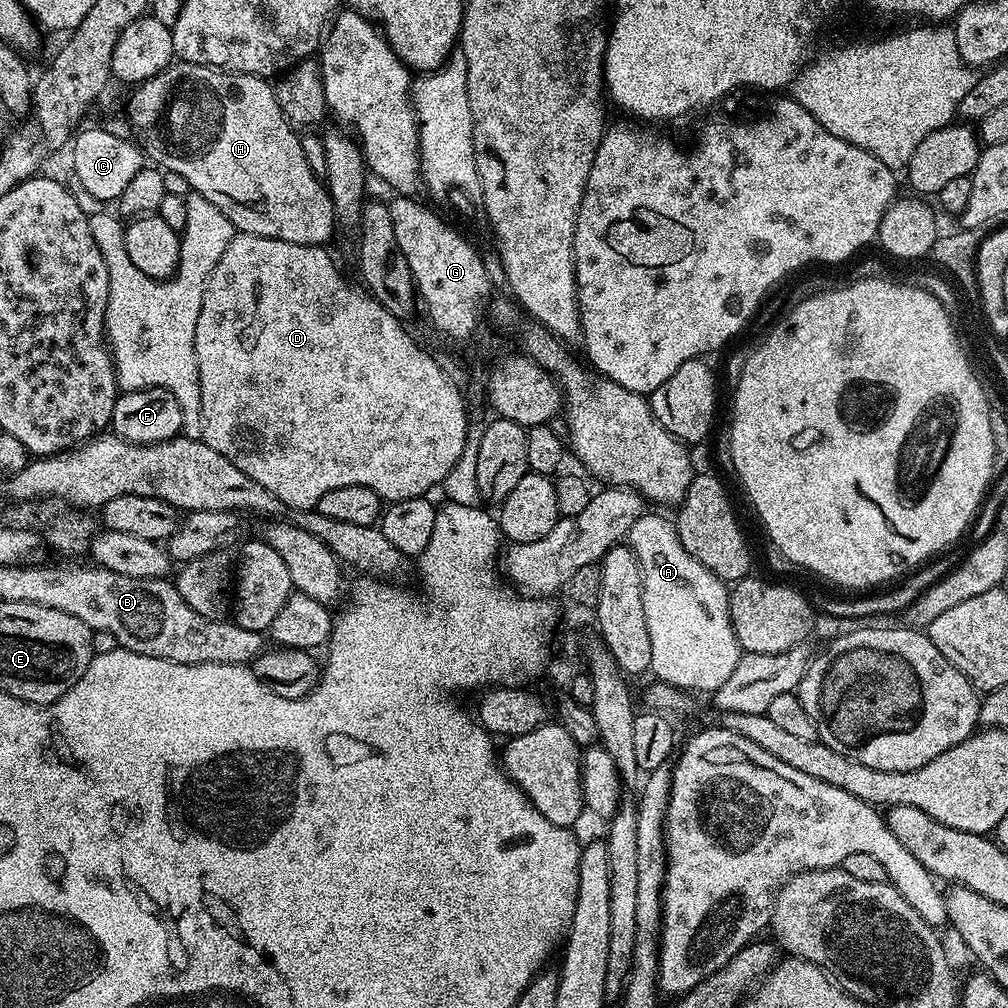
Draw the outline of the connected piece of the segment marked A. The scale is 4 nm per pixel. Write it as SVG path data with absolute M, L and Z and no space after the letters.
M651 514L640 516L638 522L630 526L626 544L636 556L642 574L642 610L646 610L646 630L650 630L651 675L693 694L715 693L716 688L730 678L742 655L730 618L729 585L689 554L678 538L675 523L669 517L667 520L664 516Z

